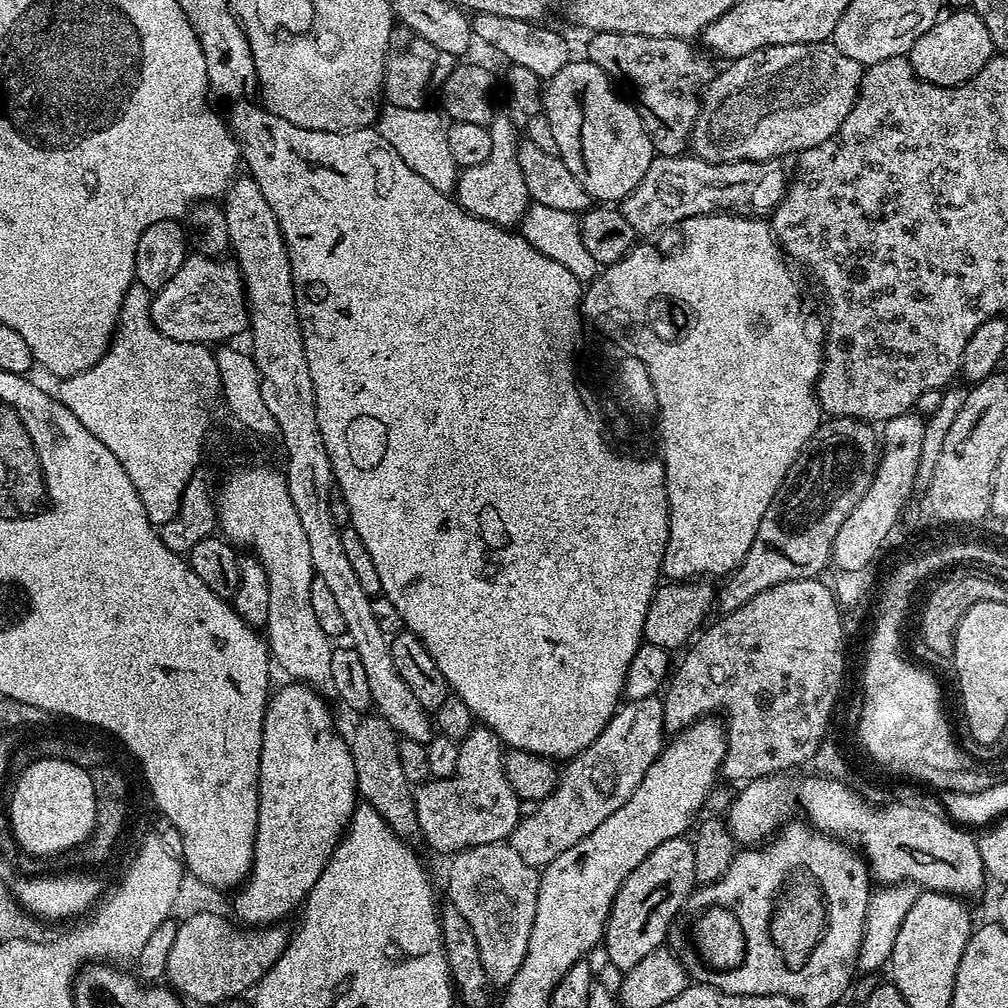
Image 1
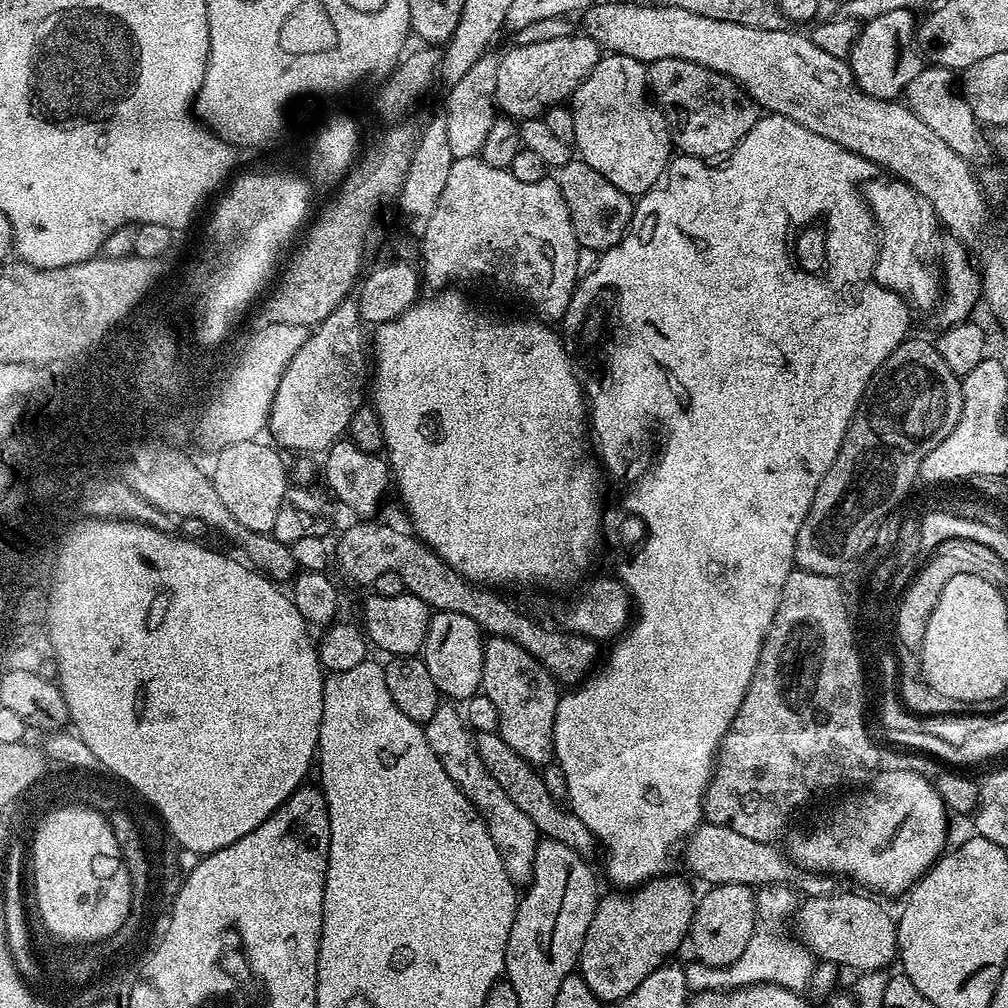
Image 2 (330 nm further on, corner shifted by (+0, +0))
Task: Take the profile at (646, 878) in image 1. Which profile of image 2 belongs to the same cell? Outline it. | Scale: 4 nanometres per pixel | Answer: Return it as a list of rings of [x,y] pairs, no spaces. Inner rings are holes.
[[[672,875],[650,880],[627,894],[616,890],[613,896],[601,895],[597,899],[590,930],[586,930],[578,975],[601,1002],[621,1000],[638,990],[654,970],[675,957],[672,955],[680,943],[689,939],[698,896],[686,881]]]

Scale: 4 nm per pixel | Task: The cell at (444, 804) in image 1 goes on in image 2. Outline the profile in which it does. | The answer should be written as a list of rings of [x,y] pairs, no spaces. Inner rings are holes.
[[[501,636],[485,639],[480,687],[482,695],[490,698],[494,710],[498,710],[498,733],[506,744],[530,765],[549,763],[554,756],[552,731],[562,692],[558,681],[545,670],[542,662],[518,646],[518,642],[510,642]]]

